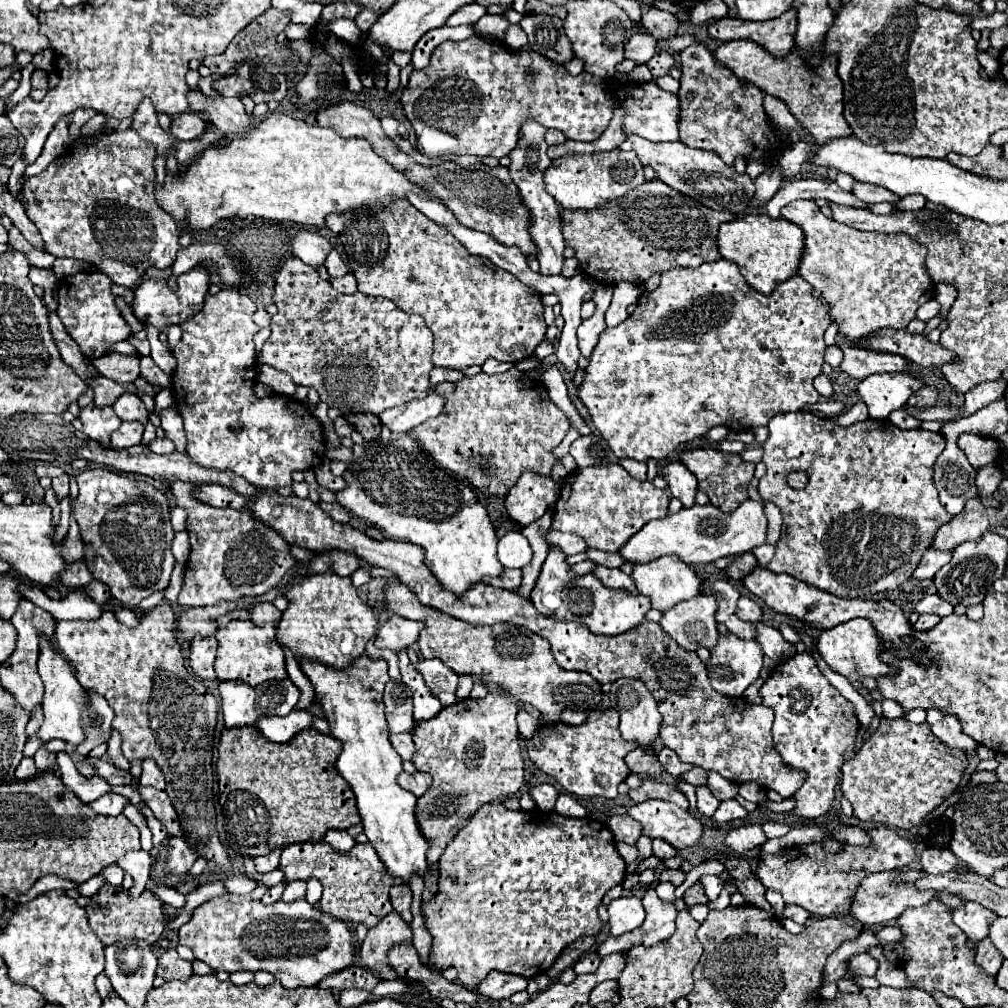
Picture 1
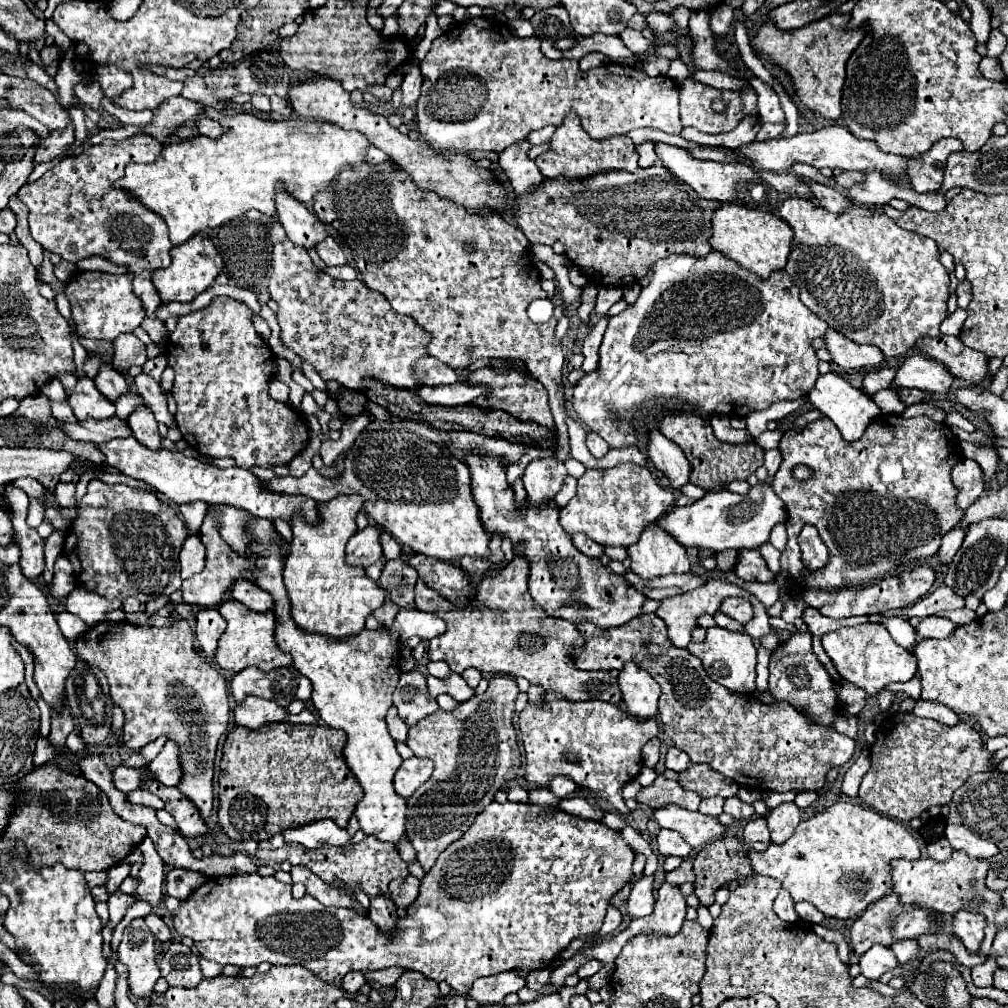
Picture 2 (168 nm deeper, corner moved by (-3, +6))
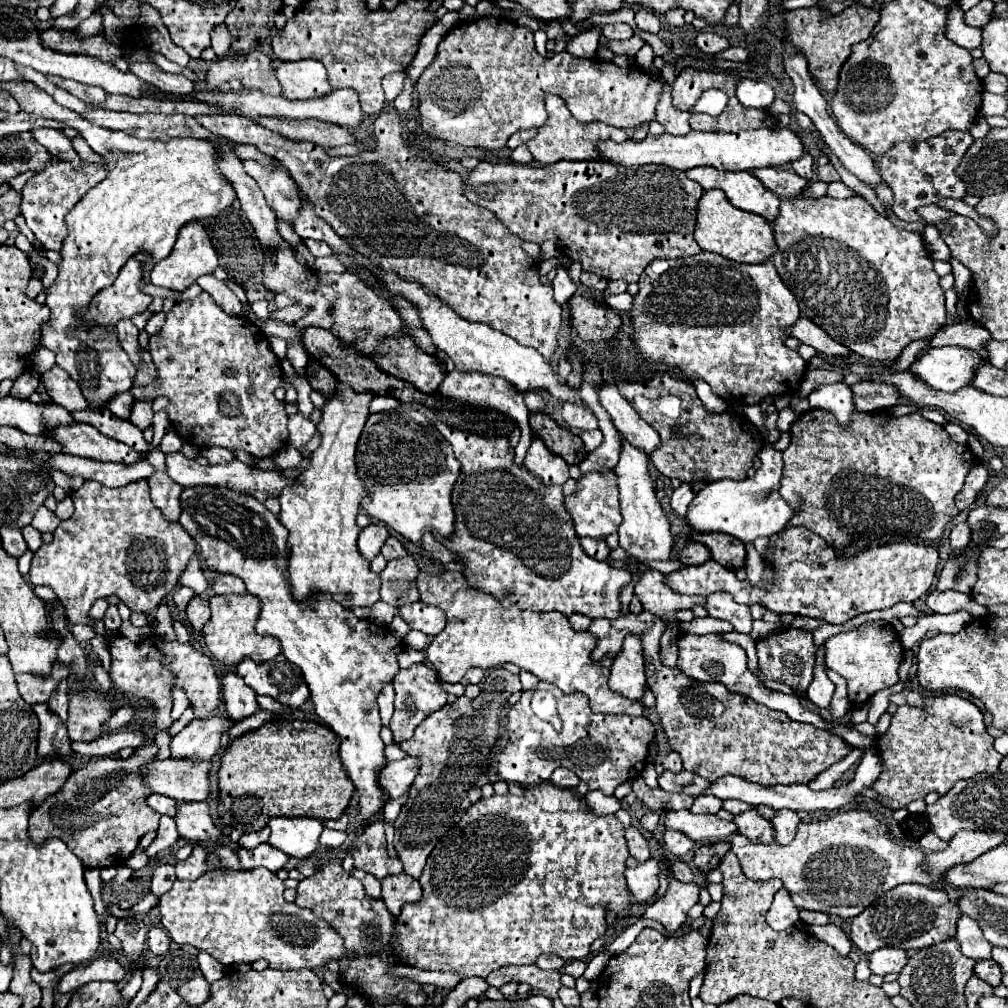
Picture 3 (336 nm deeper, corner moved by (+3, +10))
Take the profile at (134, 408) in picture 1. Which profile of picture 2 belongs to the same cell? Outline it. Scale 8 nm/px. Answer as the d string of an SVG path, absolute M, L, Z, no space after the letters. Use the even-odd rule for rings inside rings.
M140 405L136 407L130 417L128 417L128 425L134 433L134 437L150 447L150 449L160 449L160 433L158 433L158 427L156 427L156 419L152 415L152 411L146 407L146 405Z

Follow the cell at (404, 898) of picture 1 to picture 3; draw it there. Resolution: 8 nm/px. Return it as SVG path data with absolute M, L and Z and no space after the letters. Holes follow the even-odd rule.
M406 873L382 879L382 899L394 917L400 915L402 905L416 903L420 901L420 897L422 897L420 883L416 879L410 879Z

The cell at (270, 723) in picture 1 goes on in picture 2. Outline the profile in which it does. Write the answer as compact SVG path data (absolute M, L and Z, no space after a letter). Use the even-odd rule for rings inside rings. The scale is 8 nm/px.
M246 697L242 705L234 707L234 719L238 725L260 729L270 723L284 723L288 719L288 711L274 701L262 701L256 697Z

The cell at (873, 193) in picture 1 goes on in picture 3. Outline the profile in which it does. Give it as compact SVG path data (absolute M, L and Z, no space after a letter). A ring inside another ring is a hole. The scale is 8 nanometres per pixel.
M828 163L828 165L824 165L824 167L818 167L818 169L816 169L816 177L818 177L818 181L824 181L824 183L840 181L840 175L836 173L836 169L834 169L832 163Z

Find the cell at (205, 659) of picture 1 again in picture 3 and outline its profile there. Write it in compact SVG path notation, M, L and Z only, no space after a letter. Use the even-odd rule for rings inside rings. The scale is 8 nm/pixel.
M194 595L194 597L188 601L186 617L188 617L190 625L192 625L196 631L202 631L202 627L210 621L208 601L206 601L204 597L200 597L200 595Z

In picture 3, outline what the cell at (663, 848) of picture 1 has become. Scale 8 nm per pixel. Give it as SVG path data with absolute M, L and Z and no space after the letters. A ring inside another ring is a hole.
M666 829L666 833L664 833L664 849L666 849L666 851L670 851L670 853L676 855L676 857L682 857L682 855L686 855L692 847L694 847L694 841L688 839L684 833L674 831L674 829Z

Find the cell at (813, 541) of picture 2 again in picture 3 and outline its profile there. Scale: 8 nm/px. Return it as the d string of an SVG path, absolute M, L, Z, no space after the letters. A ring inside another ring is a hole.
M788 527L772 535L762 555L764 575L760 585L740 581L732 569L716 561L704 565L684 565L664 577L664 583L680 595L704 595L726 591L742 605L762 605L774 613L792 613L824 619L828 623L846 623L848 619L874 609L886 609L900 601L914 603L926 595L936 577L938 551L924 543L874 545L848 561L842 559L820 535L806 527Z

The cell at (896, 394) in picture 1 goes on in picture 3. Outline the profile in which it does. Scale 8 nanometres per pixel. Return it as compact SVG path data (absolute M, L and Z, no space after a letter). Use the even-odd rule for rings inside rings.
M938 347L924 351L910 371L934 389L958 391L972 383L976 369L984 363L986 359L976 351L964 347Z

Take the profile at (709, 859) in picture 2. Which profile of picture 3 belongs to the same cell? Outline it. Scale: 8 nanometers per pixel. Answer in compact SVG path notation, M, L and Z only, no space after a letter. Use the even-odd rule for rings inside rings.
M710 843L710 845L702 845L700 849L696 849L696 855L694 855L694 863L700 871L712 871L718 867L722 855L726 855L726 851L730 851L730 843Z

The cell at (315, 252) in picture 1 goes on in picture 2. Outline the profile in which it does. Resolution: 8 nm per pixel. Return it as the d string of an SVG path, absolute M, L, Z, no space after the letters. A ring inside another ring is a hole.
M278 185L276 209L280 223L294 245L300 245L304 249L316 249L316 245L326 239L328 233L324 229L324 223L316 215L312 215L300 201L290 197L282 189L282 185Z

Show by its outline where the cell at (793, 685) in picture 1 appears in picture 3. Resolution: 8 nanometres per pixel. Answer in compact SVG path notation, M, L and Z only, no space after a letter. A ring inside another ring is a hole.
M794 627L782 629L766 639L756 641L756 651L758 651L760 669L766 673L768 679L786 683L792 689L800 689L800 691L808 689L812 681L812 671L814 671L814 659L816 659L816 645L810 631L794 629Z

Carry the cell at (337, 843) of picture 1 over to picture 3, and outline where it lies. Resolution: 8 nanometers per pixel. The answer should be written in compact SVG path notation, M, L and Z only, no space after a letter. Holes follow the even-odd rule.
M296 817L296 819L276 819L268 821L270 837L268 845L288 853L290 857L304 859L318 847L318 837L324 829L320 819Z

